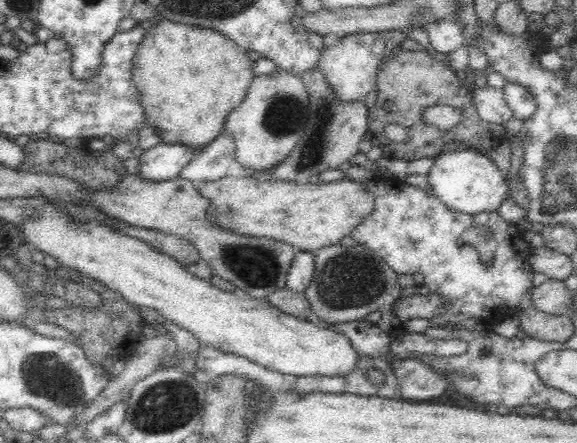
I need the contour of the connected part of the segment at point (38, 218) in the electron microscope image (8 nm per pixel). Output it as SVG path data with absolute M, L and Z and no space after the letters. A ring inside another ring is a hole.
M44 206L32 216L30 222L26 222L20 228L32 246L32 250L44 250L46 254L52 254L58 258L60 268L72 268L76 272L82 272L86 278L90 276L96 282L102 282L104 286L122 292L122 298L136 306L136 308L152 308L158 310L160 316L164 316L168 322L174 322L176 326L190 330L202 346L214 346L228 354L238 354L242 358L248 358L268 370L276 370L280 374L288 376L332 376L342 378L356 370L358 364L358 352L352 348L348 338L344 334L318 328L316 324L308 320L298 320L292 316L282 314L280 310L272 308L266 300L240 300L234 294L228 294L224 290L218 290L208 280L200 280L196 276L190 276L186 268L172 256L160 254L156 250L150 250L144 242L136 242L134 238L128 238L120 232L114 232L110 228L98 226L94 222L78 224L74 218L60 214L52 206Z

